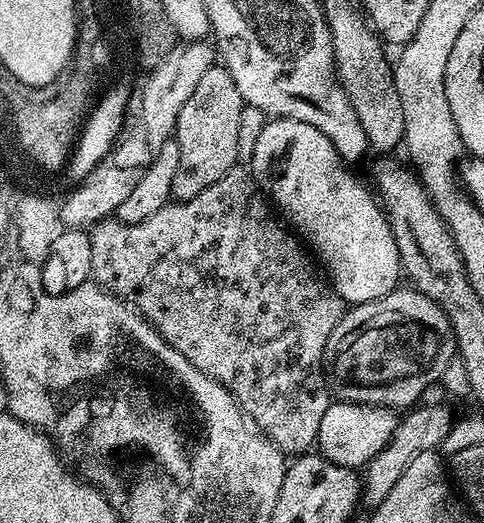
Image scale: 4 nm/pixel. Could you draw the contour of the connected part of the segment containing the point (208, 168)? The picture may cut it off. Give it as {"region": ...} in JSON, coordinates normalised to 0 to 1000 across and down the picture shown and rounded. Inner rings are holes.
{"region":[[[461,126],[430,130],[401,180],[393,182],[376,210],[366,218],[360,266],[368,279],[368,325],[355,342],[355,382],[370,386],[417,371],[426,356],[442,356],[475,323],[490,319],[488,296],[498,296],[492,279],[492,241],[498,239],[500,210],[506,203],[483,149]]]}

